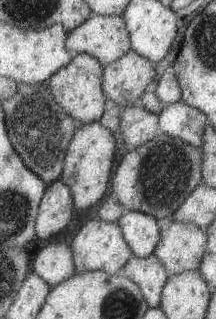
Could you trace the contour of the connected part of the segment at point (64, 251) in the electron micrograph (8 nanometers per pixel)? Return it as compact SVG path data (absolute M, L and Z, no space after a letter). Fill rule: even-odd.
M49 242L45 244L31 262L32 273L43 278L53 287L75 275L70 246L66 242Z

